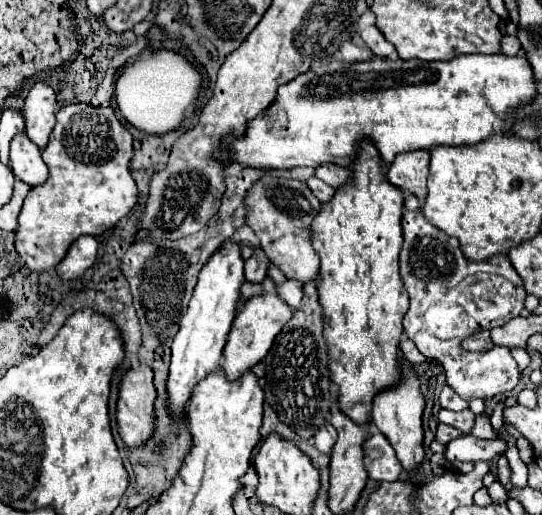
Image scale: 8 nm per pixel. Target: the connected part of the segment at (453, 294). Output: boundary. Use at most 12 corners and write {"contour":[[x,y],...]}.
{"contour":[[422,213],[402,217],[404,331],[464,401],[510,393],[506,347],[462,339],[518,317],[508,255],[468,261]]}

